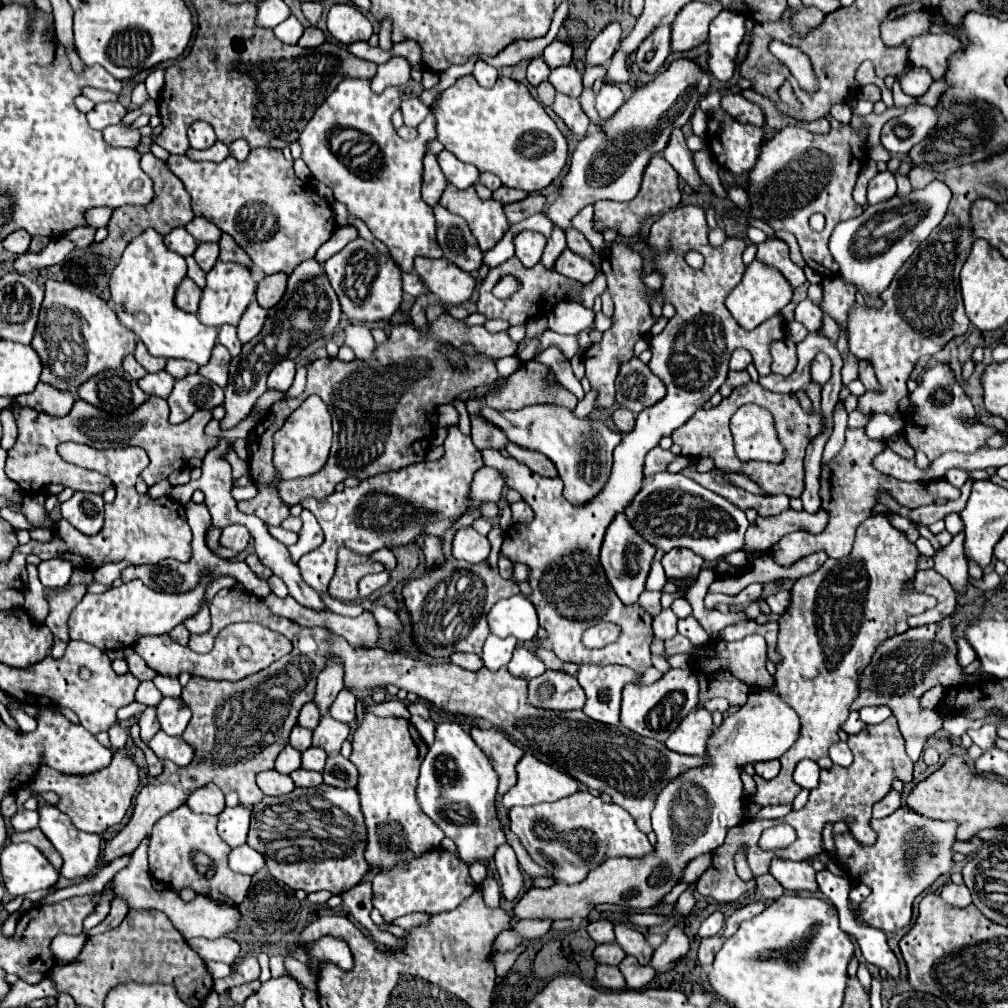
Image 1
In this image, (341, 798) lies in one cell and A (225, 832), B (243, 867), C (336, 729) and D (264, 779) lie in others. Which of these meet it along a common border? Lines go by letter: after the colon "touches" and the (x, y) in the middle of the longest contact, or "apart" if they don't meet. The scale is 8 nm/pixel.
A: touches (249, 824)
B: touches (257, 851)
C: apart
D: touches (281, 795)

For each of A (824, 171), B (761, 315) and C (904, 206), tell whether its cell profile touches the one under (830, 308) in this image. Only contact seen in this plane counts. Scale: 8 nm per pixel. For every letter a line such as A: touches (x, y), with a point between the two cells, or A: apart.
A: touches (831, 275)
B: apart
C: touches (848, 282)

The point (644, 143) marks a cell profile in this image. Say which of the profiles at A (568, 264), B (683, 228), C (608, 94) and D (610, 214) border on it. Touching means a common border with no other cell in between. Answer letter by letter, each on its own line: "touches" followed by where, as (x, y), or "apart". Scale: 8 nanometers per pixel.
A: touches (578, 254)
B: apart
C: touches (614, 111)
D: touches (639, 188)

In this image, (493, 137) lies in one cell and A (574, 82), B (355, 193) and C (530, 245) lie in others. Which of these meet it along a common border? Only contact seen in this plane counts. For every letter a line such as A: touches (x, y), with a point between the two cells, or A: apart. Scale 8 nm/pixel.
A: apart
B: touches (435, 122)
C: apart

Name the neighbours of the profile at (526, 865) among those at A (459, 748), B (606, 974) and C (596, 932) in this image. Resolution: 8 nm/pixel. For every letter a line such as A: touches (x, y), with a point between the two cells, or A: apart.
A: touches (504, 834)
B: apart
C: apart

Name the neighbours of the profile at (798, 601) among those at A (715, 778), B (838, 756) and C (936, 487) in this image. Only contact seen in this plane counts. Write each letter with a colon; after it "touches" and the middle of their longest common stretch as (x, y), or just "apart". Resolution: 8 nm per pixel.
A: touches (797, 717)
B: touches (830, 745)
C: touches (853, 542)

